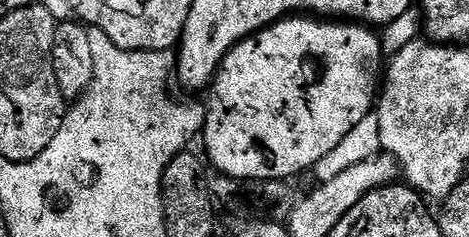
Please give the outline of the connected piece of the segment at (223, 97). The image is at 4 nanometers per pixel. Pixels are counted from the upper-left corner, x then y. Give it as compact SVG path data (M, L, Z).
M291 16L289 18L282 19L281 22L273 22L270 26L266 27L264 30L258 31L257 34L253 34L251 38L245 38L243 42L238 42L230 51L228 52L228 56L223 60L221 68L218 69L217 74L214 76L214 80L212 85L209 87L208 95L210 94L210 102L207 101L205 103L206 107L206 124L204 129L204 139L206 138L206 154L205 157L208 159L210 157L210 162L215 167L213 168L217 173L226 174L229 178L244 178L248 182L259 182L260 180L276 180L277 178L281 178L283 180L294 180L299 176L313 171L315 168L314 165L317 162L322 162L326 157L329 156L330 153L333 152L334 149L337 148L338 145L341 144L342 141L345 140L346 137L349 136L350 133L353 132L354 129L357 128L358 125L361 124L362 121L365 120L366 117L371 117L372 111L376 106L376 95L380 90L380 79L384 74L384 55L382 53L382 40L381 37L369 25L366 24L355 24L350 20L319 20L314 16Z

